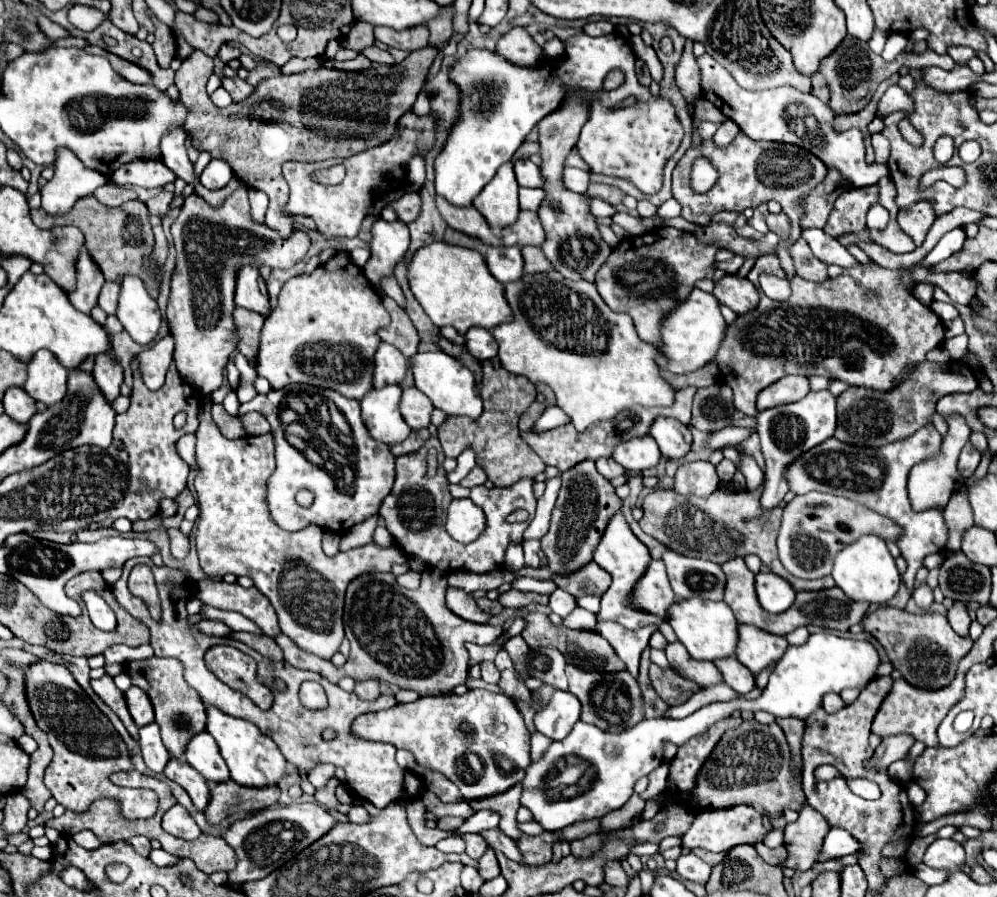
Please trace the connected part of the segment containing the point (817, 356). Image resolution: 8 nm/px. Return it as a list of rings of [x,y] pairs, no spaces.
[[[864,264],[862,268],[844,270],[842,276],[828,278],[822,284],[794,276],[790,280],[792,296],[786,302],[770,300],[760,292],[758,308],[728,326],[716,354],[722,382],[734,390],[736,408],[748,416],[756,416],[756,394],[784,374],[820,374],[830,380],[842,380],[850,386],[866,386],[878,392],[888,392],[906,380],[910,370],[914,372],[914,366],[926,360],[926,352],[944,342],[944,324],[928,306],[920,304],[902,284],[898,284],[896,278],[900,272],[902,270],[886,270],[878,264]]]

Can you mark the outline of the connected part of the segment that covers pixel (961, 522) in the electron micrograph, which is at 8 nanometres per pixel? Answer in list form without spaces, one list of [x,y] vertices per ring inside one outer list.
[[[954,492],[950,502],[944,510],[946,524],[950,528],[950,538],[948,538],[948,550],[960,550],[962,544],[962,534],[967,529],[974,526],[974,516],[968,494],[966,492]]]

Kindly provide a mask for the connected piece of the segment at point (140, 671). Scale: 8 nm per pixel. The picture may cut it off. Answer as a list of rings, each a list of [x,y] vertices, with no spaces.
[[[148,658],[148,660],[132,660],[126,662],[124,670],[130,674],[132,684],[140,686],[152,700],[156,722],[162,732],[162,742],[170,756],[182,758],[192,736],[204,732],[206,728],[206,708],[198,694],[184,682],[184,666],[180,660],[172,658]]]

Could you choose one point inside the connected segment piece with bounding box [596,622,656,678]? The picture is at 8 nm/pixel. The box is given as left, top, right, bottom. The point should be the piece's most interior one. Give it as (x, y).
(628, 645)

